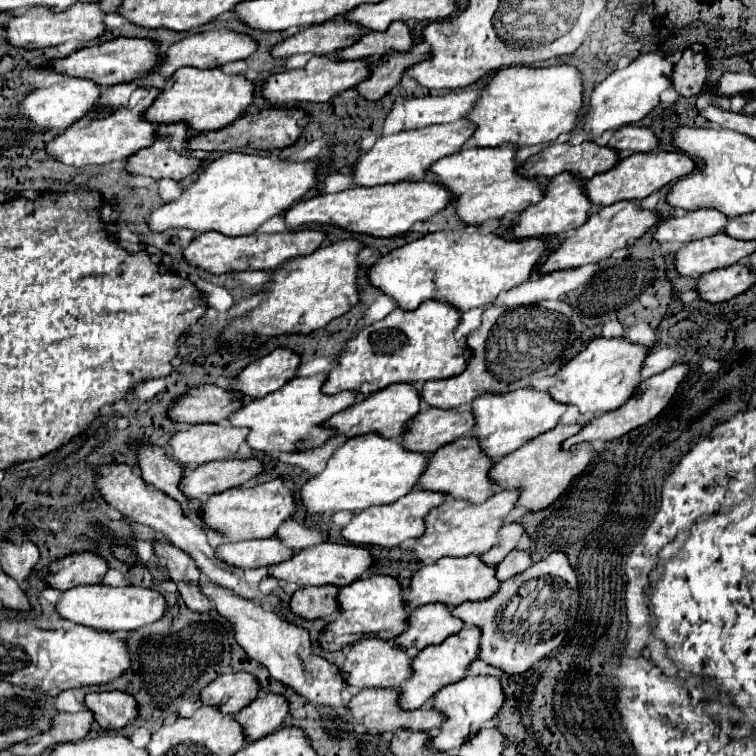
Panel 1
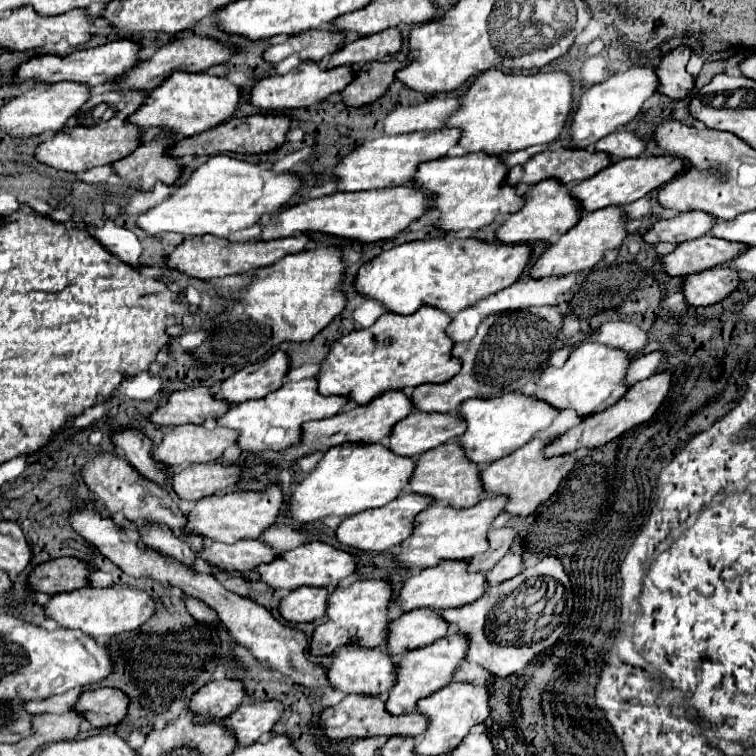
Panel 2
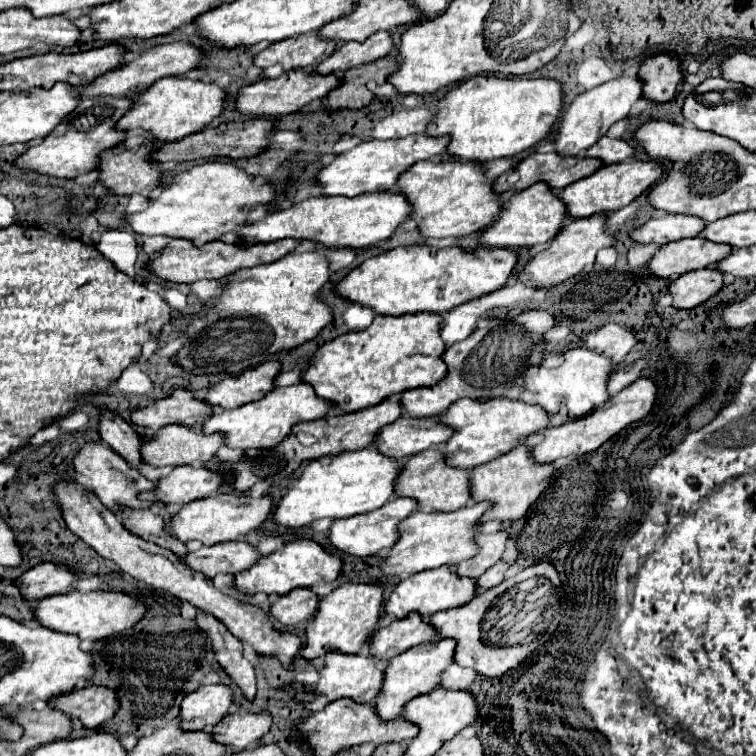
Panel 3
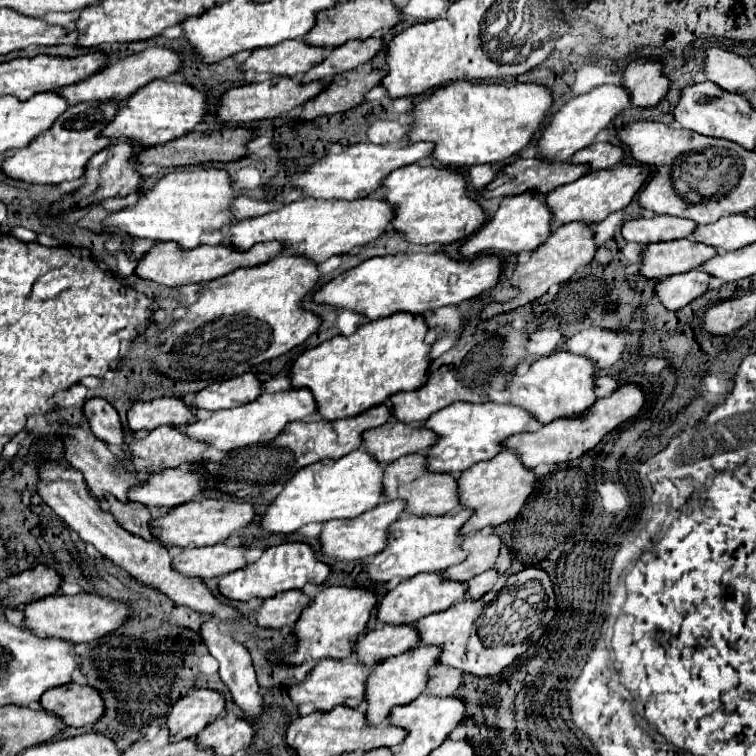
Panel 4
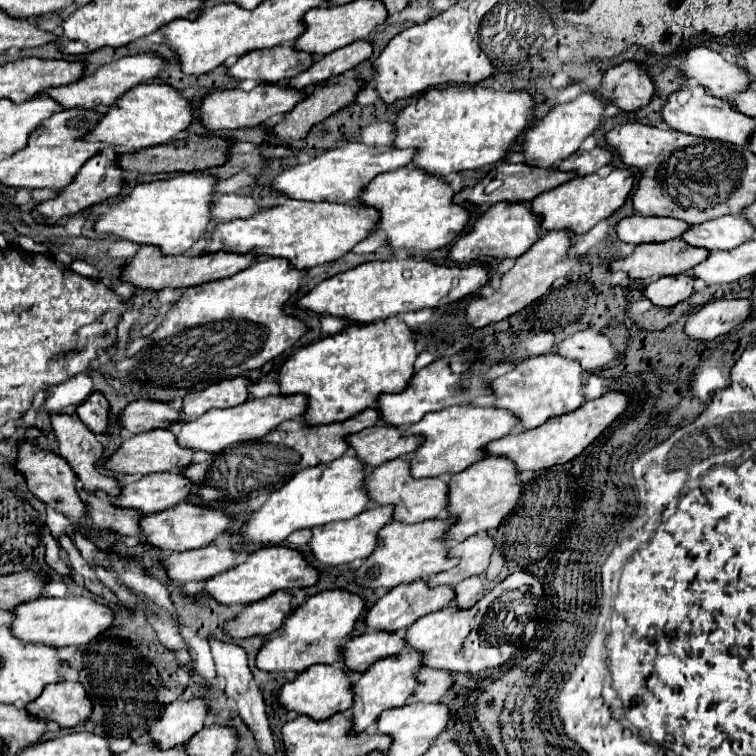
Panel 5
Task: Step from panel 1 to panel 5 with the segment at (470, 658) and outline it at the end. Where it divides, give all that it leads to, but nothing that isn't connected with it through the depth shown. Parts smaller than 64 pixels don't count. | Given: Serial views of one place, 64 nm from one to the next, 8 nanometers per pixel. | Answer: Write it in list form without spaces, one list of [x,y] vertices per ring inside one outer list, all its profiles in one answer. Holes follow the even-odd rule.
[[[406,650],[402,654],[378,660],[376,664],[372,664],[364,674],[354,678],[354,732],[366,732],[370,730],[376,720],[380,718],[380,712],[388,710],[388,708],[396,708],[396,706],[404,706],[404,702],[416,692],[418,688],[418,672],[424,666],[424,656],[420,656],[420,652],[416,650]]]

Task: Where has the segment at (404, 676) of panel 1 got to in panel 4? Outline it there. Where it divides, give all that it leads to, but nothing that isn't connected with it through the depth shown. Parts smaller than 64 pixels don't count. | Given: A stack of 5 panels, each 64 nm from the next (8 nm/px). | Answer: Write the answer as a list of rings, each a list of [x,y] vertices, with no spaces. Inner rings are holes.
[[[324,658],[318,662],[318,666],[310,672],[310,678],[306,682],[294,684],[288,688],[288,696],[294,700],[296,706],[314,702],[318,710],[332,710],[336,704],[344,704],[350,708],[364,708],[364,680],[368,680],[368,668],[360,662],[350,660],[332,660]]]

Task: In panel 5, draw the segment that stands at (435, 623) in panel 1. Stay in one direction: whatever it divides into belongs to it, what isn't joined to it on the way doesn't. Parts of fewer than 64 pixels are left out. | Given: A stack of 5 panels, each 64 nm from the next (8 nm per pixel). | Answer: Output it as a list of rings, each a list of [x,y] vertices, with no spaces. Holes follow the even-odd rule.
[[[368,632],[344,644],[344,664],[352,672],[366,672],[376,660],[394,656],[406,646],[398,632]]]

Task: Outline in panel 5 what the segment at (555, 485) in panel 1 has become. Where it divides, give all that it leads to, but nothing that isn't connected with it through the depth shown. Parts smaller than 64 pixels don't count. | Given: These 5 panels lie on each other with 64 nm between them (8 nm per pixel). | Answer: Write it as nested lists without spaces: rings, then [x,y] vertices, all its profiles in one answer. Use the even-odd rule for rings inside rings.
[[[488,456],[488,460],[480,460],[468,466],[464,472],[458,472],[450,478],[450,514],[458,516],[458,522],[450,528],[448,540],[466,540],[472,534],[482,530],[496,528],[520,502],[524,482],[520,480],[520,472],[516,472],[516,464],[512,460],[504,460],[504,456]]]

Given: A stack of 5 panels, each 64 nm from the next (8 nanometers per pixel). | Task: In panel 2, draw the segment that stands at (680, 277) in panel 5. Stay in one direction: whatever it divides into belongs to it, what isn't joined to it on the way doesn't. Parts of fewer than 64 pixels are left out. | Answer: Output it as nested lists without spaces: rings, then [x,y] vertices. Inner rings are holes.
[[[712,268],[688,276],[684,282],[684,296],[692,306],[710,306],[730,296],[740,282],[742,278],[734,268]]]

